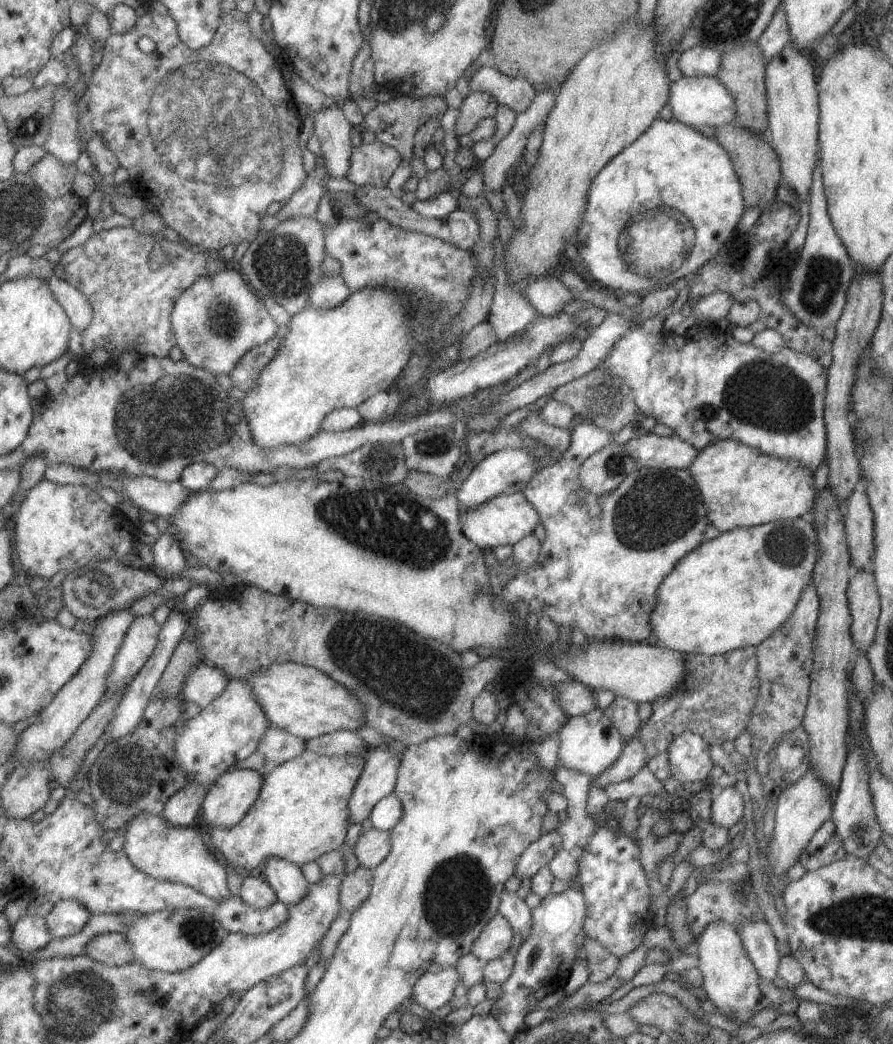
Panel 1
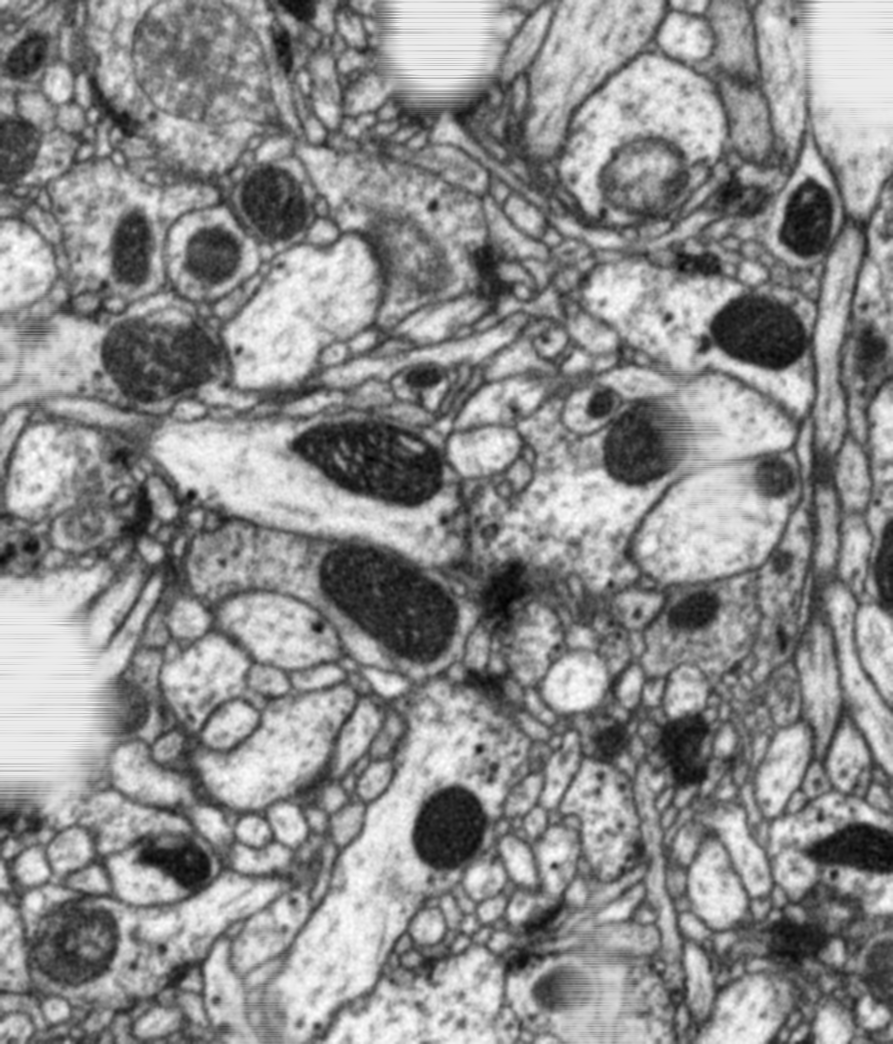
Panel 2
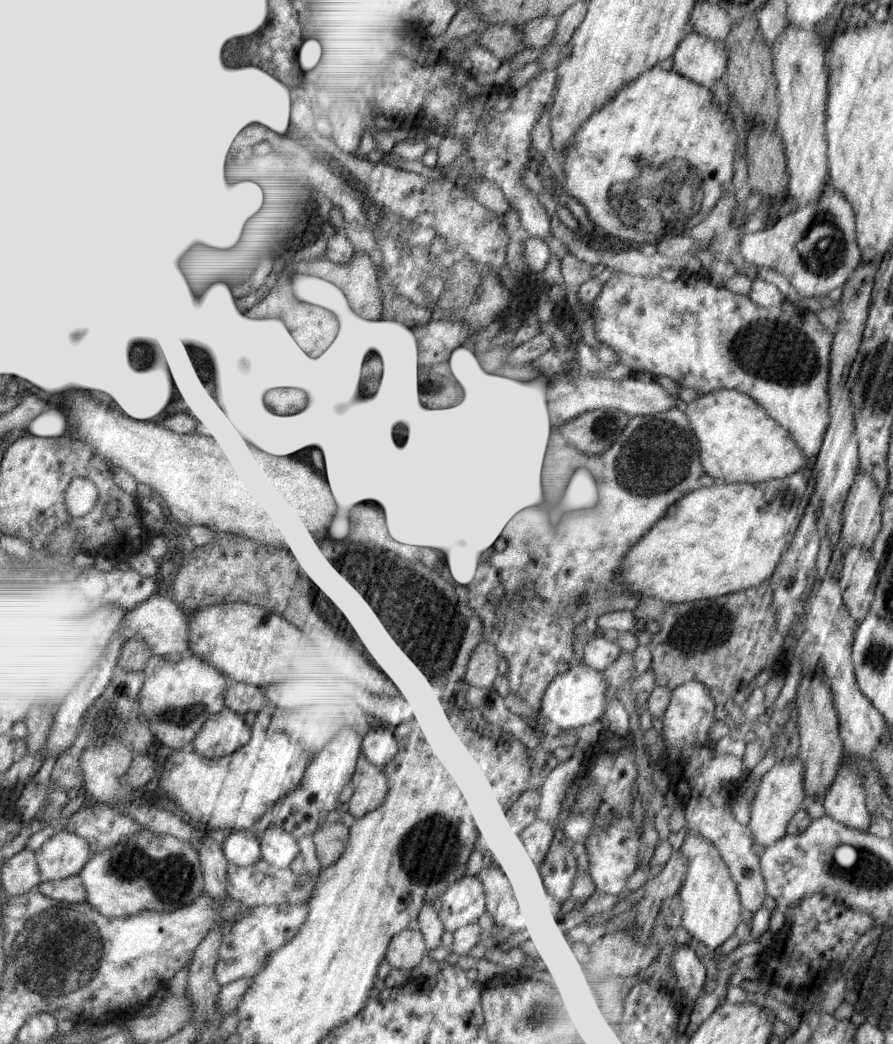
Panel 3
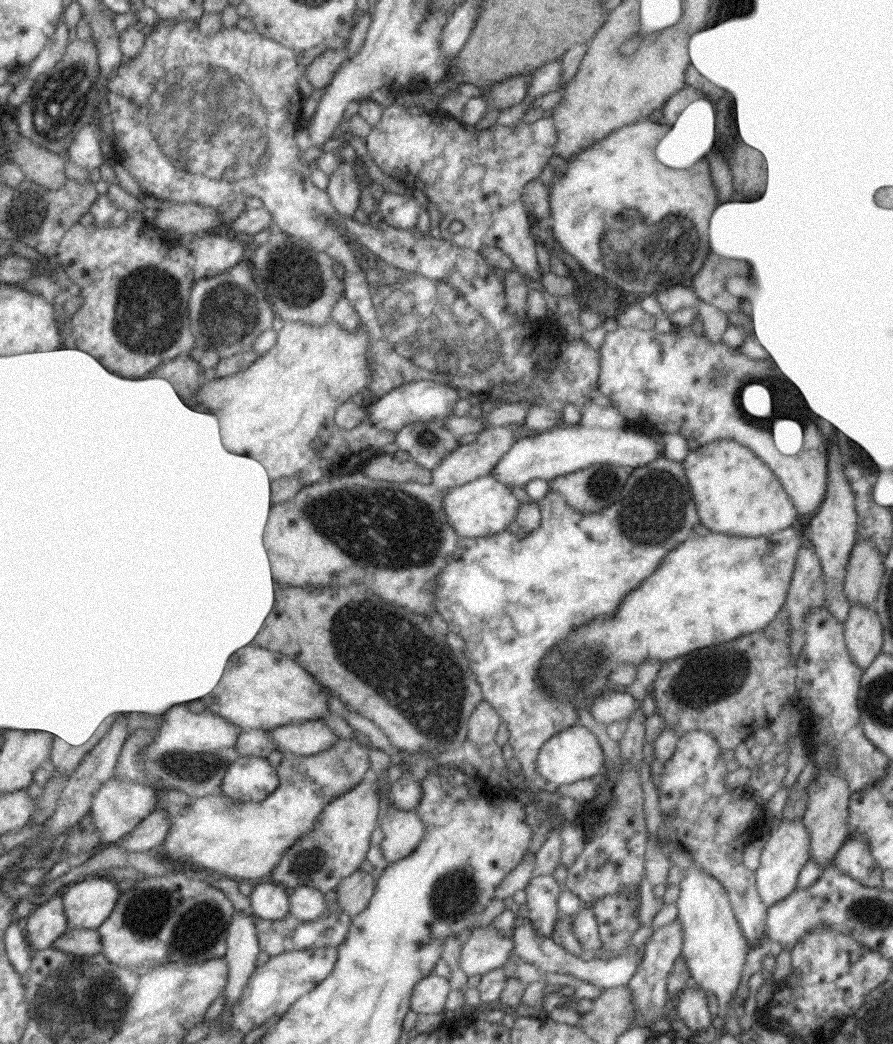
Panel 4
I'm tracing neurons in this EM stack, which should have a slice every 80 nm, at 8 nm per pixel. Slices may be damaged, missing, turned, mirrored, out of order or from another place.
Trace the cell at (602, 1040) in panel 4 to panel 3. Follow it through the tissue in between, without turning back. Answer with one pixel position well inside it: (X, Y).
(618, 954)

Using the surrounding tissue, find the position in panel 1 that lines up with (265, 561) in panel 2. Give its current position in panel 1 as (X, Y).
(274, 626)

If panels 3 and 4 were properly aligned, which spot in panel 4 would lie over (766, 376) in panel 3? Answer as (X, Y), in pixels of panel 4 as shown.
(763, 427)

